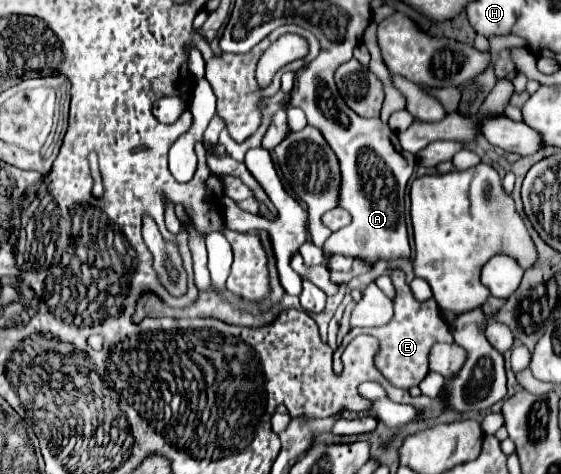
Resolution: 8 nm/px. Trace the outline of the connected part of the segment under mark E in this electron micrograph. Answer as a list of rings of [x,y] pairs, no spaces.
[[[400,268],[392,270],[390,274],[392,278],[392,284],[396,288],[396,296],[394,296],[394,316],[390,320],[390,324],[382,326],[382,328],[354,328],[350,330],[342,344],[338,346],[338,350],[334,352],[334,372],[340,374],[342,372],[342,352],[344,348],[348,346],[348,342],[352,338],[356,338],[358,334],[370,334],[378,340],[380,348],[374,356],[374,366],[382,372],[384,378],[388,378],[394,386],[398,388],[412,388],[412,386],[418,386],[426,374],[428,374],[428,352],[432,348],[432,344],[436,342],[448,342],[452,344],[454,338],[452,338],[452,332],[450,332],[450,326],[448,322],[442,318],[440,314],[440,308],[436,304],[436,300],[426,300],[426,302],[418,302],[412,292],[410,292],[410,286],[406,284],[406,276]]]

